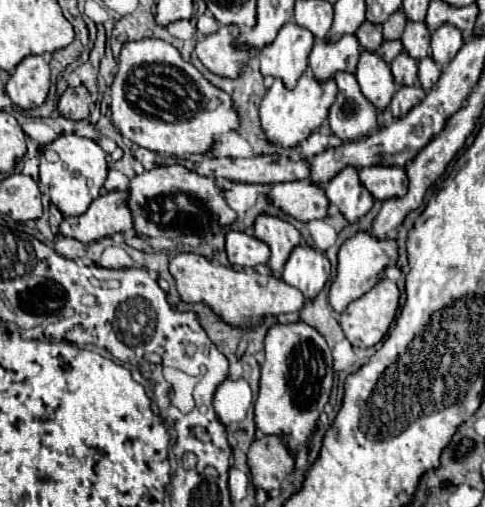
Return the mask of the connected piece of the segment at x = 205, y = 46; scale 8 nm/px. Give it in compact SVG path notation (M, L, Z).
M220 26L214 34L202 36L196 42L196 56L210 72L226 78L236 78L242 70L242 64L252 54L248 48L232 46L238 34L238 26Z

